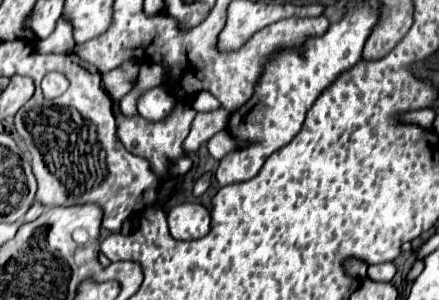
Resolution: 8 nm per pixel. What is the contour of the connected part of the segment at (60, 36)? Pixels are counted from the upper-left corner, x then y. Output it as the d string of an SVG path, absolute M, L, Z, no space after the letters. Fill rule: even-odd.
M60 19L60 25L56 27L56 31L48 37L36 43L38 51L42 53L70 53L74 49L74 37L72 37L72 27Z

